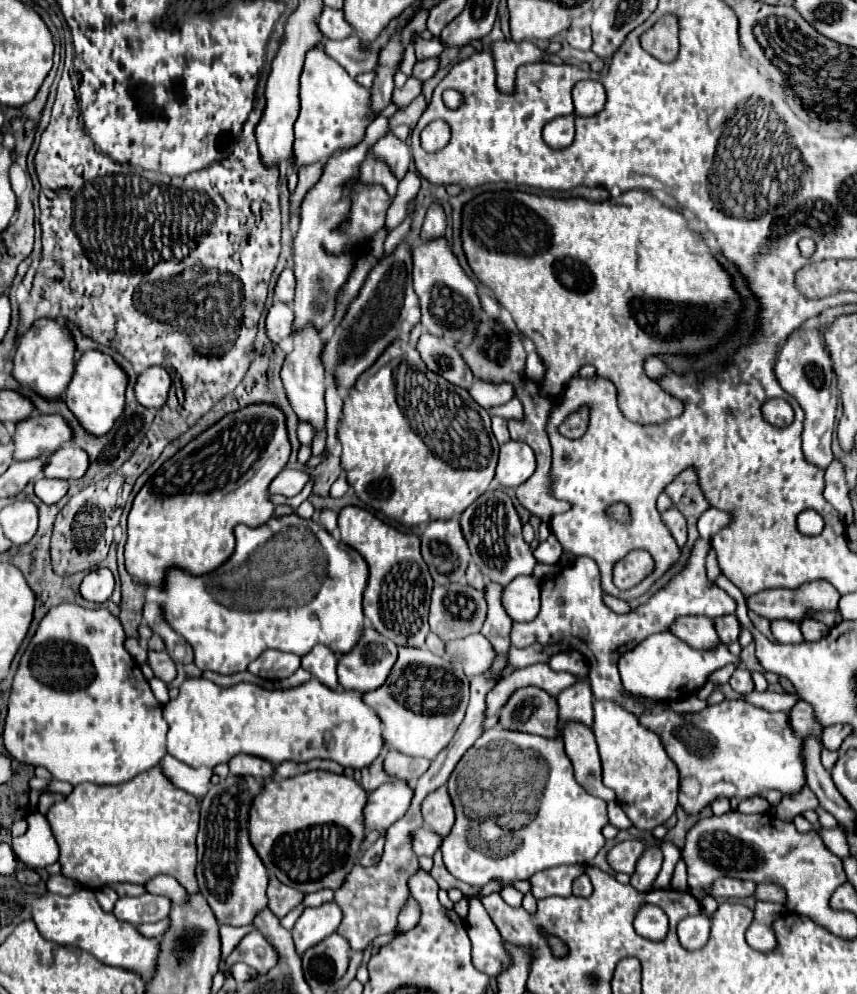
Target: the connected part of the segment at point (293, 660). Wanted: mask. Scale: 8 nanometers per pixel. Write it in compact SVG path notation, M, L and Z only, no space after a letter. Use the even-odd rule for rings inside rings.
M265 650L263 656L253 660L249 664L249 672L261 678L277 680L277 678L287 678L291 676L301 664L301 658L291 654L291 652L279 652L279 650Z

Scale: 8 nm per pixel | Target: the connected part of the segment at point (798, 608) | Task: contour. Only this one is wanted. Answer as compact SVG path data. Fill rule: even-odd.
M825 580L801 584L797 590L765 590L747 598L747 608L769 620L803 620L813 610L833 610L841 594Z

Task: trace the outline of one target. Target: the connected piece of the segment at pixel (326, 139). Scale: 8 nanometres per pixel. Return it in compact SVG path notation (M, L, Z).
M323 42L311 48L301 72L301 112L295 122L293 170L299 172L301 166L315 164L335 152L355 146L363 138L369 122L369 90L359 86L339 64L335 64L335 60L331 60L331 56L325 54Z

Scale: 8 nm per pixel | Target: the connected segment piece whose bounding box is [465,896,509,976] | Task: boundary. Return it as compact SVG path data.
M465 896L469 900L469 916L465 920L471 944L473 944L473 964L487 976L497 976L507 968L509 958L501 946L501 934L485 912L477 896Z

